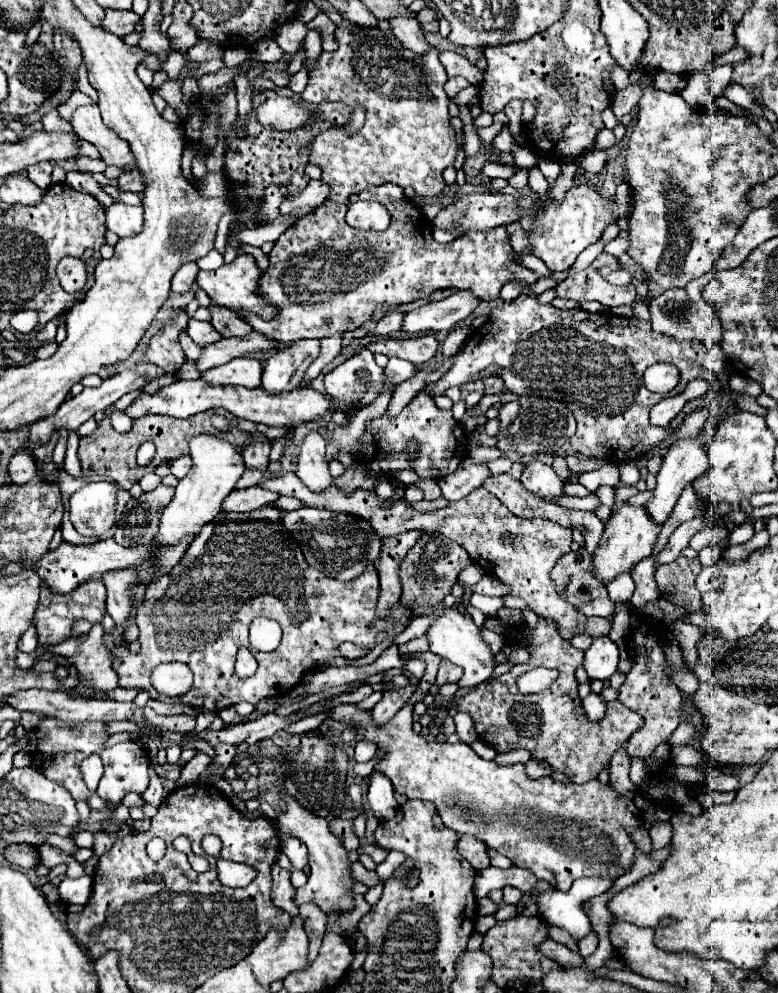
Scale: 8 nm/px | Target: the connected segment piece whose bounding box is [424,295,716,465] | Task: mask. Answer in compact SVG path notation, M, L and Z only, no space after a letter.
M520 295L512 303L498 305L496 309L492 309L488 319L490 321L484 323L484 327L472 331L470 339L464 343L464 347L456 355L452 369L438 383L434 383L434 387L428 387L424 391L432 397L444 395L444 391L452 385L464 385L468 381L478 381L488 375L498 375L504 381L506 389L510 389L518 397L520 395L538 395L538 397L562 401L566 407L570 407L576 423L578 423L578 431L570 439L572 449L586 457L604 459L614 465L628 463L632 459L642 457L646 451L654 449L658 443L662 443L670 435L670 431L674 427L678 427L684 421L686 413L682 411L666 429L650 425L650 421L648 421L650 409L666 395L652 393L644 387L642 375L644 375L646 367L650 367L654 363L672 363L678 367L680 383L676 385L676 389L672 389L668 393L668 397L682 393L686 389L688 381L698 379L698 377L710 381L710 385L716 387L716 377L704 367L706 347L700 341L678 343L672 337L652 331L650 321L647 320L636 319L636 317L626 319L626 317L618 317L612 313L606 313L606 315L588 313L582 309L562 311L562 309L556 309L554 305L542 305L542 303L538 303L536 297L528 297L528 295Z

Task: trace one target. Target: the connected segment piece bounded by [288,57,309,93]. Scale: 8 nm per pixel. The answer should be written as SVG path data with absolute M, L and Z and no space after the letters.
M304 57L302 69L291 77L288 84L288 87L295 93L302 93L307 86L309 76L305 63L306 57Z

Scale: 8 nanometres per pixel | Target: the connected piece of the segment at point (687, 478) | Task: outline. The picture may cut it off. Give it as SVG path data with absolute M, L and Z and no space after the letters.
M684 439L672 447L658 473L658 485L652 499L644 505L656 523L664 523L672 513L682 489L708 467L708 455L698 439Z

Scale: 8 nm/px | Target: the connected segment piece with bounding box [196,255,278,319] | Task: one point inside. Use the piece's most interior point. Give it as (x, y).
(235, 286)

